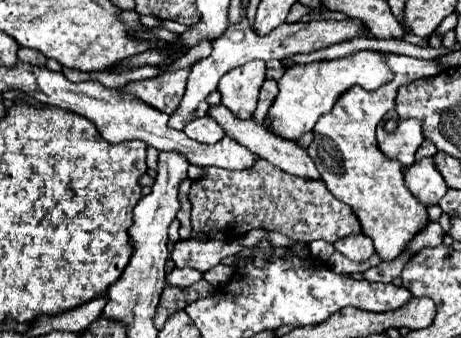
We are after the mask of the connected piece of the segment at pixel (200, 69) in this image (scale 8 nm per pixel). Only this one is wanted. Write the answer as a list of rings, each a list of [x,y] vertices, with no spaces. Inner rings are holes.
[[[244,18],[240,24],[230,26],[220,38],[216,38],[212,42],[214,50],[208,58],[196,62],[192,66],[192,72],[188,76],[188,84],[186,84],[186,92],[180,100],[180,106],[170,114],[168,126],[182,130],[188,122],[192,122],[198,116],[206,116],[208,114],[208,104],[206,104],[206,96],[210,92],[216,90],[220,78],[230,72],[236,66],[242,66],[250,60],[282,60],[294,54],[308,54],[312,50],[320,50],[344,40],[352,40],[354,36],[360,36],[362,32],[366,32],[366,26],[360,20],[344,20],[344,22],[334,22],[334,20],[320,20],[320,22],[308,22],[308,24],[282,24],[276,30],[272,30],[272,34],[266,36],[258,36],[252,32],[248,20]]]

